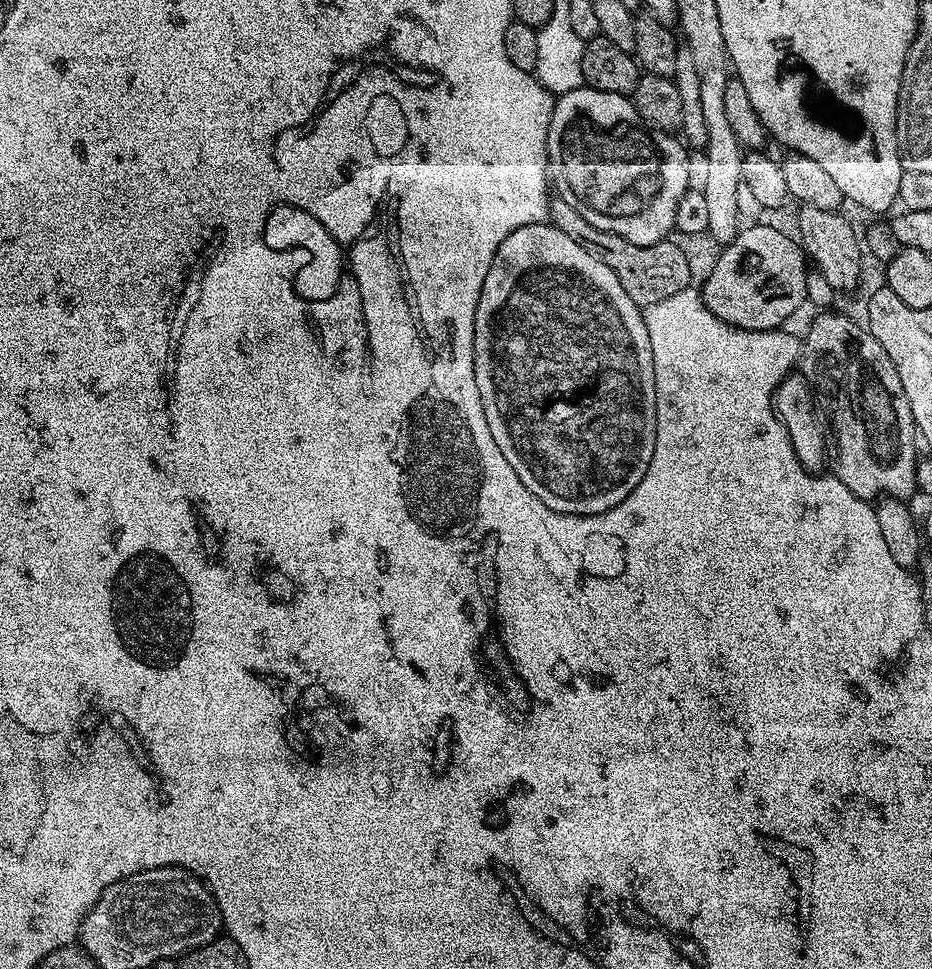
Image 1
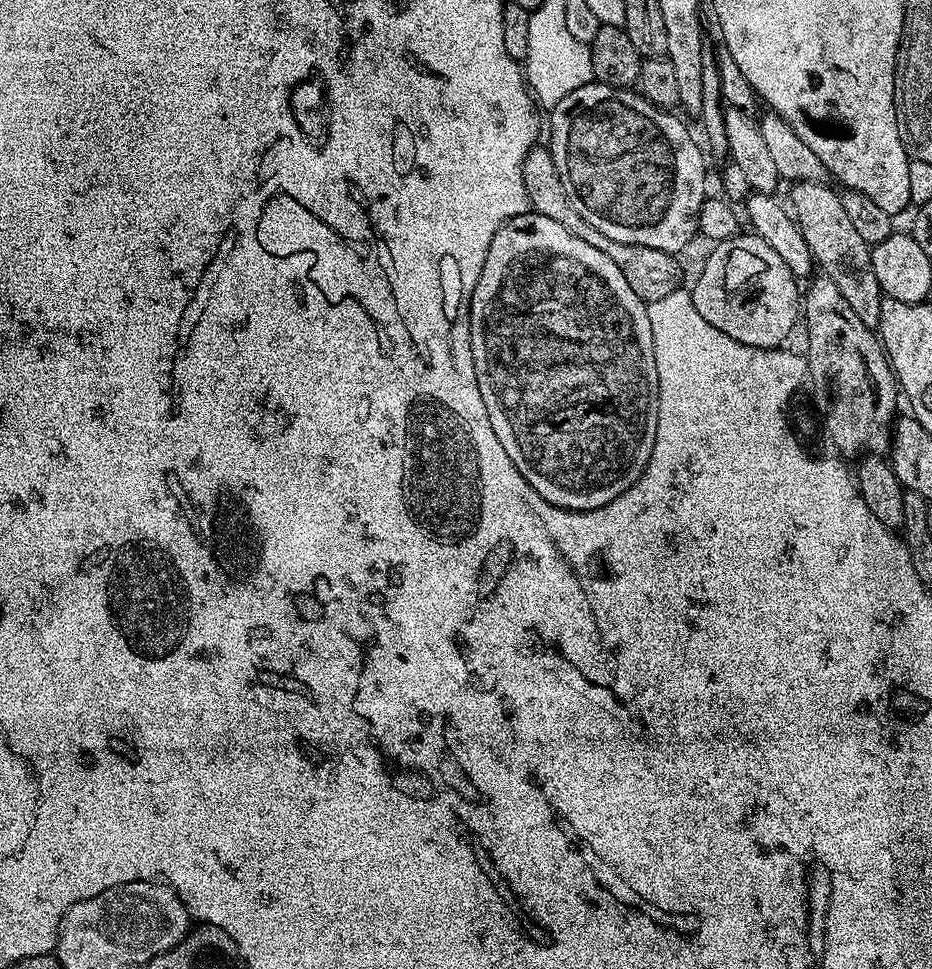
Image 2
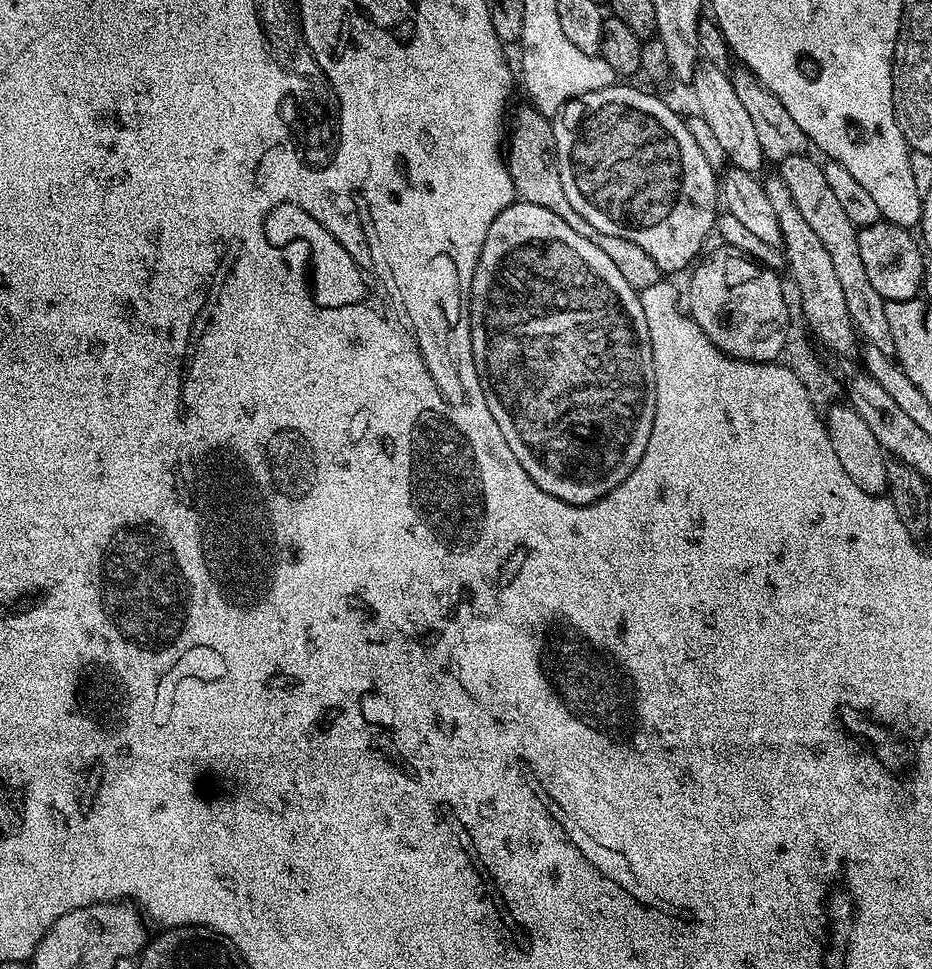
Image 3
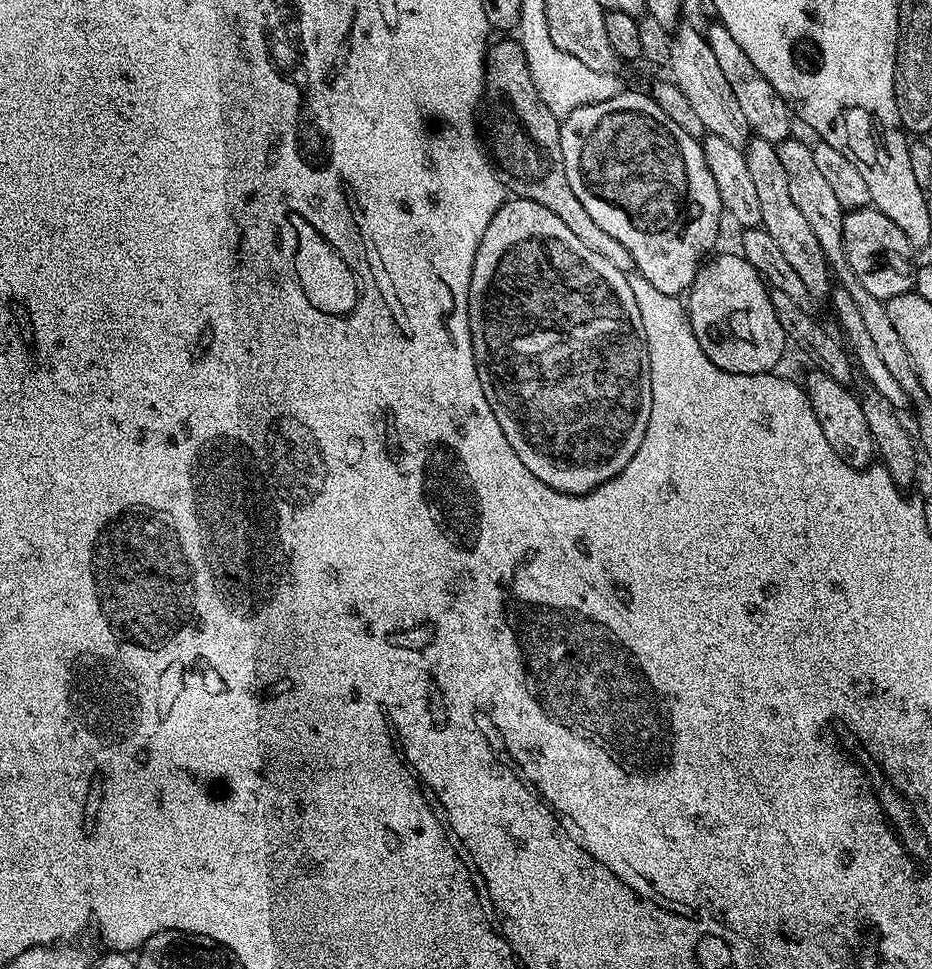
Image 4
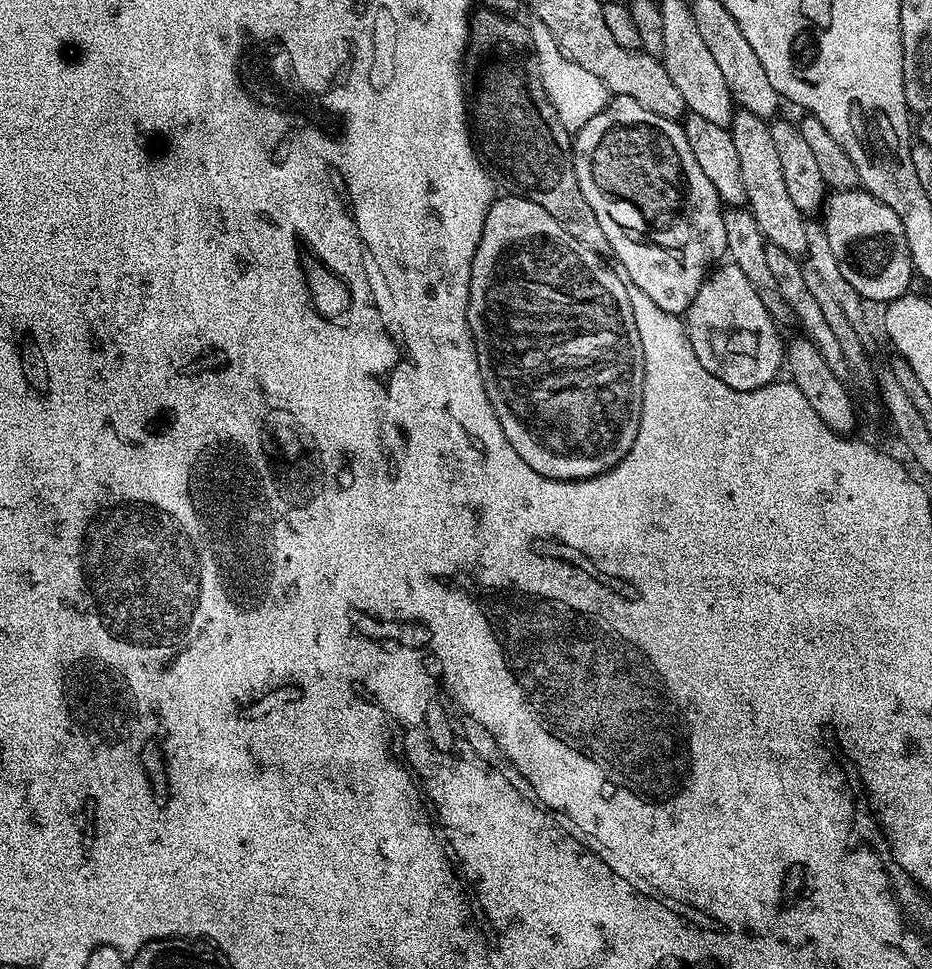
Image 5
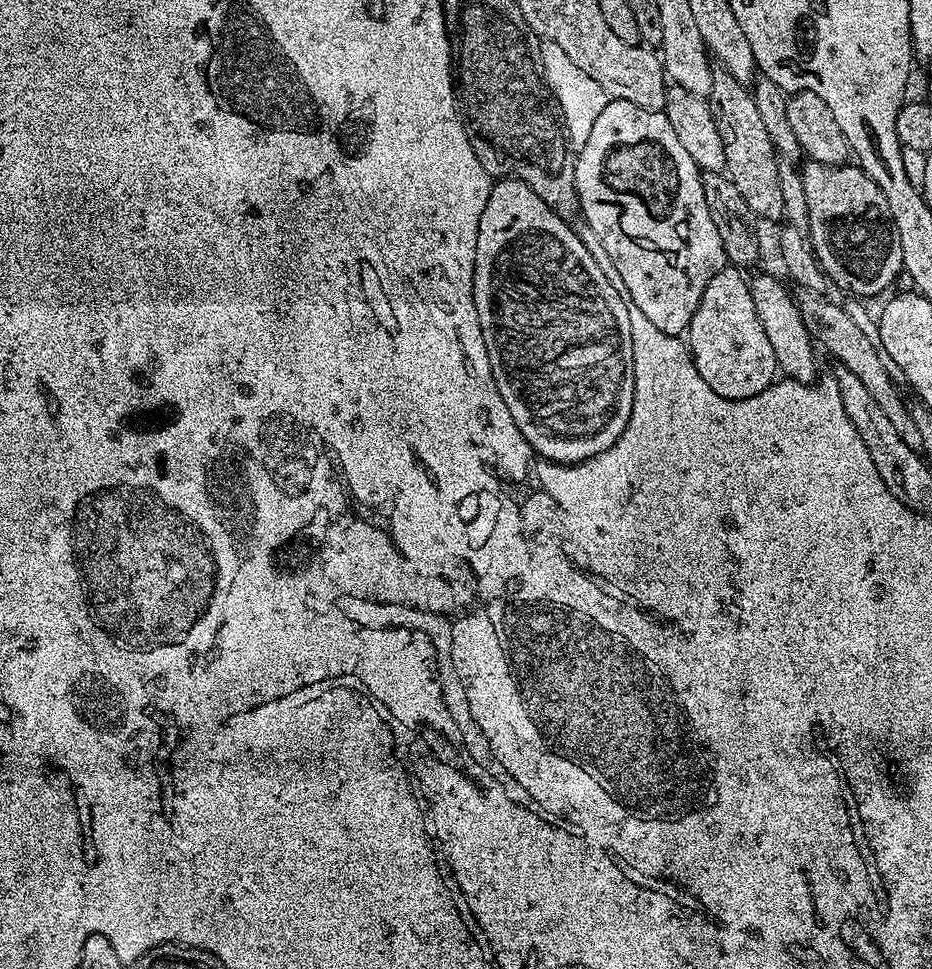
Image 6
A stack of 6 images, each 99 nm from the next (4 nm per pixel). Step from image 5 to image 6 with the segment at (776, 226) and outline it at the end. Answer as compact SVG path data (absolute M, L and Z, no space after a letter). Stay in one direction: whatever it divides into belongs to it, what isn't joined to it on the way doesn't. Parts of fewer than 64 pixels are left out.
M717 67L712 73L710 94L706 99L712 108L718 134L722 134L722 146L726 146L726 175L738 186L742 198L746 198L746 206L750 206L753 216L761 221L779 221L784 214L782 182L778 180L780 160L776 147L770 142L770 134L766 134L762 114L758 114L758 106L754 106L749 85L738 82L725 68Z

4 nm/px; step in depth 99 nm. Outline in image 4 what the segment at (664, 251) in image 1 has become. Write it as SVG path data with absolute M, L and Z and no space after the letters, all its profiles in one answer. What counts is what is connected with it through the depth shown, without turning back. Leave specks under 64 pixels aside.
M500 38L486 53L484 94L478 105L478 128L483 143L492 144L490 159L513 197L546 206L546 210L550 210L550 214L558 214L558 218L566 222L566 227L585 246L590 246L594 254L602 254L606 262L618 266L618 270L625 274L633 271L630 250L626 250L618 238L606 234L606 230L602 230L602 226L598 226L598 222L586 214L574 190L570 190L566 162L562 162L560 120L550 110L550 106L542 102L542 94L538 94L538 86L534 86L523 47L515 39Z

